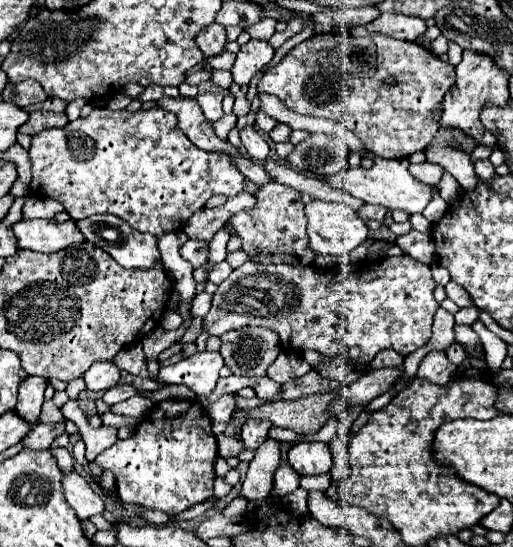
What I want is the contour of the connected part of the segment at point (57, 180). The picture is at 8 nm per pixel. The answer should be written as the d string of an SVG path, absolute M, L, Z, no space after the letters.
M96 108L90 112L90 116L78 118L64 128L52 128L32 136L30 160L30 192L34 196L58 200L72 220L84 220L94 214L114 214L138 232L148 232L154 236L182 230L190 216L204 208L210 196L236 196L244 186L244 176L232 168L226 156L196 148L180 132L176 116L162 108L140 110L134 114L128 110L112 112L106 108Z

